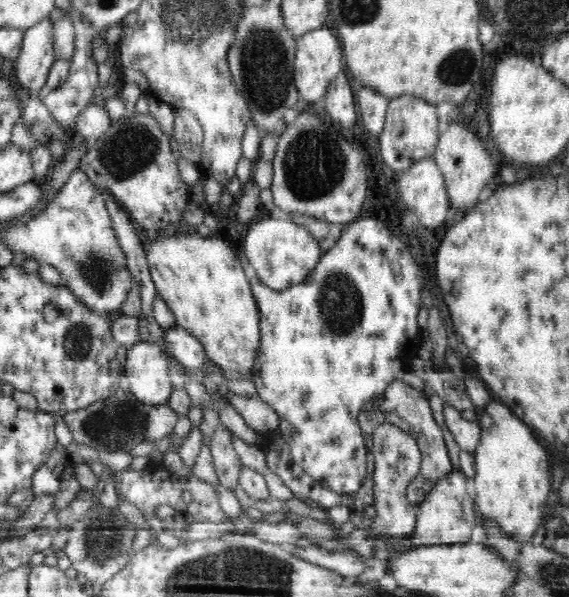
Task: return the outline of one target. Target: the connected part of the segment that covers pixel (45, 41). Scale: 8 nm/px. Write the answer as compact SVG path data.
M44 17L24 35L16 63L16 77L20 88L34 97L42 97L41 91L55 59L54 23L49 17Z

